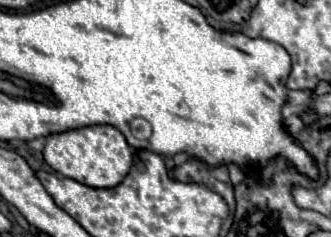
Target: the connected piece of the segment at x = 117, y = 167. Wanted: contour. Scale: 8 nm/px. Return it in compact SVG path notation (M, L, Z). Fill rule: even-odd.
M105 124L105 126L85 126L47 136L43 158L55 172L73 178L81 184L93 188L113 188L127 176L133 164L133 150L127 144L125 136L115 126Z

